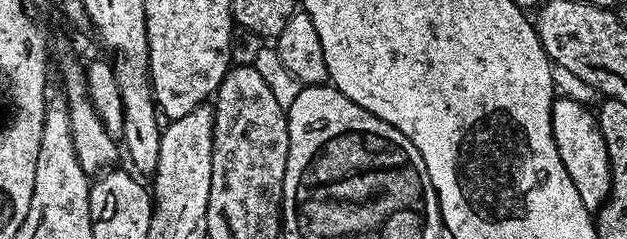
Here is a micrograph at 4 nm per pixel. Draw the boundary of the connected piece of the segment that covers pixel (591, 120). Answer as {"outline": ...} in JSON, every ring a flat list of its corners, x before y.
{"outline":[[559,96,551,106,551,123,561,164,565,164,565,172,569,172,569,180,573,180,577,196,581,196,581,204,597,212,611,195,611,161,596,111,590,105]]}

